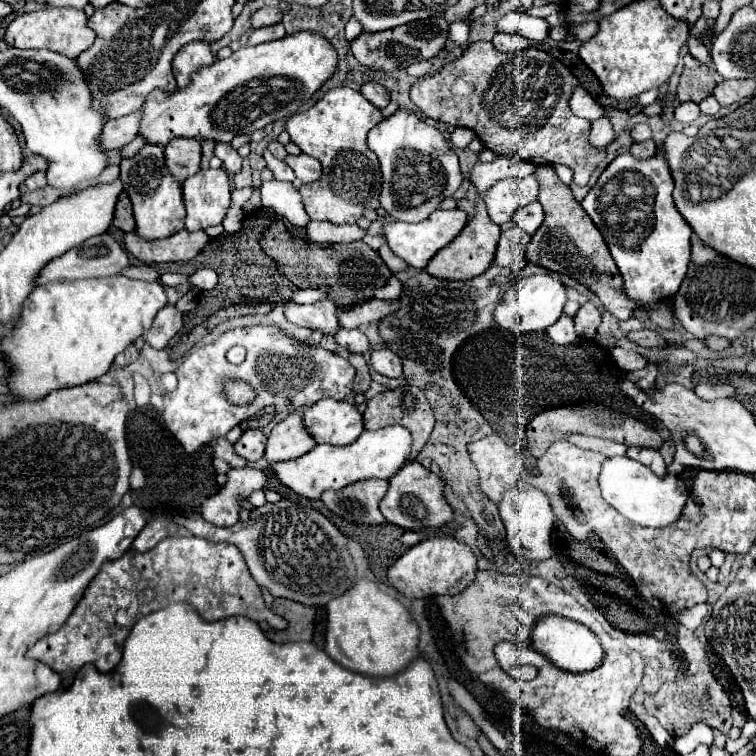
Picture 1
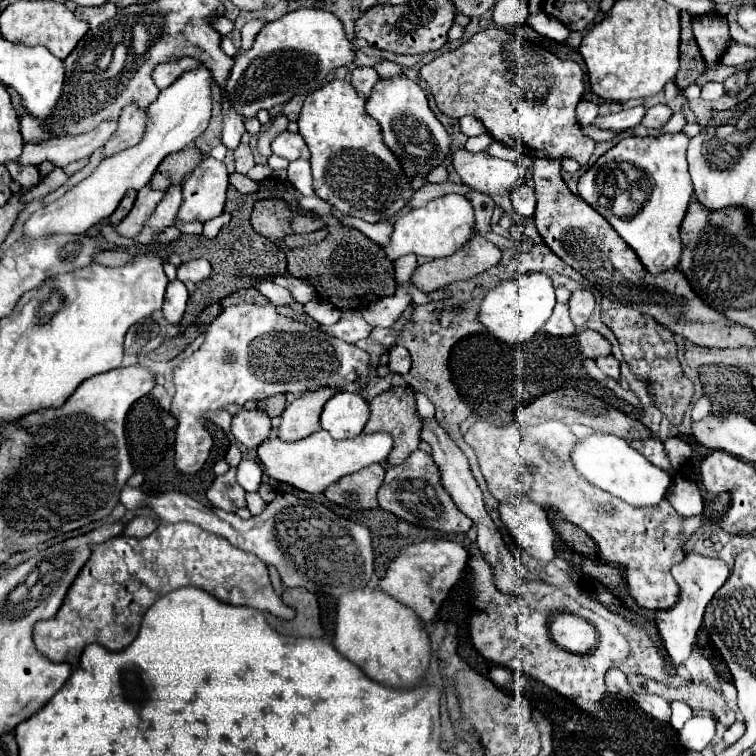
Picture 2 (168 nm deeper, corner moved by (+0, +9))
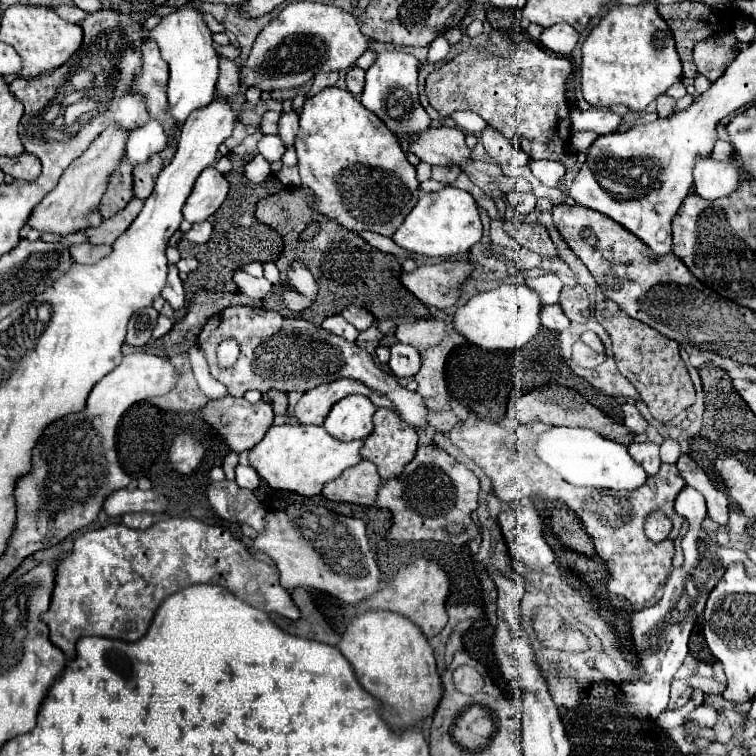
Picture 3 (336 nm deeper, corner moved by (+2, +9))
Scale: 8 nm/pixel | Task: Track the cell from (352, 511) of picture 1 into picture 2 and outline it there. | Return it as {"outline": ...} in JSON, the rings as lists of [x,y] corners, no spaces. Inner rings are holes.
{"outline":[[[372,464],[360,472],[340,478],[334,486],[328,486],[324,496],[340,506],[348,508],[378,508],[376,494],[384,482],[384,466]]]}

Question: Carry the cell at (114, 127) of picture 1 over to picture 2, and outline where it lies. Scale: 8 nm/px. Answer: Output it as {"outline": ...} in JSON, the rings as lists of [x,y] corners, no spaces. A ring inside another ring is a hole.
{"outline":[[[110,120],[110,122],[102,122],[98,128],[82,136],[72,136],[72,138],[66,136],[66,138],[46,140],[40,144],[26,144],[18,162],[38,166],[40,162],[50,160],[62,168],[74,160],[90,158],[94,150],[104,146],[104,142],[112,136],[114,130],[116,130],[116,122]]]}

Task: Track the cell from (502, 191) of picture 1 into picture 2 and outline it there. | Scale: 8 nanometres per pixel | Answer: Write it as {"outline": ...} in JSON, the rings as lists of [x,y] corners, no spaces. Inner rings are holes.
{"outline":[[[452,148],[450,158],[462,182],[488,196],[512,190],[524,174],[516,162],[494,158],[486,150],[472,154],[466,148]]]}

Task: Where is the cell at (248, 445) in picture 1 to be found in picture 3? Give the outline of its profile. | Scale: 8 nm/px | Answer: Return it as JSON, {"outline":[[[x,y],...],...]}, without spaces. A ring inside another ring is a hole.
{"outline":[[[226,396],[222,400],[210,400],[208,406],[200,410],[200,416],[204,418],[204,422],[208,422],[214,430],[218,430],[226,438],[230,450],[234,452],[244,452],[254,448],[264,438],[264,434],[268,432],[274,420],[272,406],[268,402],[260,400],[256,404],[250,404],[246,398],[232,398],[232,396]]]}

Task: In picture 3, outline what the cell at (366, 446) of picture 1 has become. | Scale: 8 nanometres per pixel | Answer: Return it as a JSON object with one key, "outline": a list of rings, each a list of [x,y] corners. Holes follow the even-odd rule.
{"outline":[[[282,424],[282,426],[272,426],[266,436],[248,452],[248,460],[250,466],[268,482],[270,488],[276,490],[290,490],[302,496],[318,496],[322,492],[322,486],[330,480],[336,480],[346,468],[356,466],[358,462],[362,462],[362,450],[364,442],[356,440],[356,442],[340,442],[336,438],[332,438],[322,426],[302,426],[302,424]]]}

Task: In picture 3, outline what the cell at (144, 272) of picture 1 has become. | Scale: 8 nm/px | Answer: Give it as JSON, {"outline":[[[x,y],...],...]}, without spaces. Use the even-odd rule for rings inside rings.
{"outline":[[[84,242],[84,244],[70,246],[70,254],[72,254],[74,262],[80,262],[80,264],[96,264],[98,260],[106,258],[110,252],[112,252],[112,246],[108,246],[108,244],[96,246],[96,244]]]}

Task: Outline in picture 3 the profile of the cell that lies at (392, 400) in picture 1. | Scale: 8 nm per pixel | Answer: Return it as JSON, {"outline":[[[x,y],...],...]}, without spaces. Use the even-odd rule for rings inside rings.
{"outline":[[[378,408],[372,422],[374,430],[364,438],[362,456],[378,466],[382,480],[390,480],[402,474],[404,466],[414,458],[418,434],[390,408]]]}

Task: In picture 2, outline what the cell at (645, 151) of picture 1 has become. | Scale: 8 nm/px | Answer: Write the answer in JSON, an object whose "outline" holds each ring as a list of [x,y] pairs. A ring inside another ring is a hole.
{"outline":[[[656,104],[656,106],[646,110],[646,114],[642,118],[642,124],[648,126],[648,128],[662,128],[670,120],[672,114],[674,114],[674,110],[668,108],[666,104]]]}

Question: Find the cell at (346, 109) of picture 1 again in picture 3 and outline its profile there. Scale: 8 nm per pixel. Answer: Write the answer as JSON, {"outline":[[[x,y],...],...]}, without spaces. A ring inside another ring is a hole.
{"outline":[[[330,86],[304,102],[294,148],[302,182],[316,196],[312,208],[348,230],[372,230],[382,236],[392,236],[418,202],[416,168],[406,160],[406,154],[398,146],[394,134],[386,130],[386,124],[376,114],[370,114],[370,110],[366,110],[348,90]]]}

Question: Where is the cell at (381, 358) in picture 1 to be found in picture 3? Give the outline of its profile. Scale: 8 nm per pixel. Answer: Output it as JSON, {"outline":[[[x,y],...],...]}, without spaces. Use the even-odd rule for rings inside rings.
{"outline":[[[394,344],[390,346],[390,370],[394,376],[412,378],[420,370],[420,352],[408,344]]]}

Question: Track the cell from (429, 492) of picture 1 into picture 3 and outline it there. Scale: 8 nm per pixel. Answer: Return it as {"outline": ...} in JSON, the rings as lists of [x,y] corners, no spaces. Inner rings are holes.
{"outline":[[[430,444],[418,446],[414,460],[404,466],[404,472],[382,484],[376,506],[392,512],[394,524],[388,534],[392,540],[442,540],[448,544],[464,544],[478,534],[478,526],[472,520],[472,512],[478,506],[478,490],[478,478],[464,464],[456,462],[442,448]],[[448,524],[462,524],[462,532],[450,534],[446,530]]]}

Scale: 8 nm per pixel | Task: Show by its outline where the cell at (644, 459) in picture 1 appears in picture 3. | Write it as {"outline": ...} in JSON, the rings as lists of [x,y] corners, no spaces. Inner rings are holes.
{"outline":[[[632,442],[628,446],[630,456],[646,470],[648,476],[654,476],[660,468],[660,456],[658,456],[658,444],[656,442]]]}

